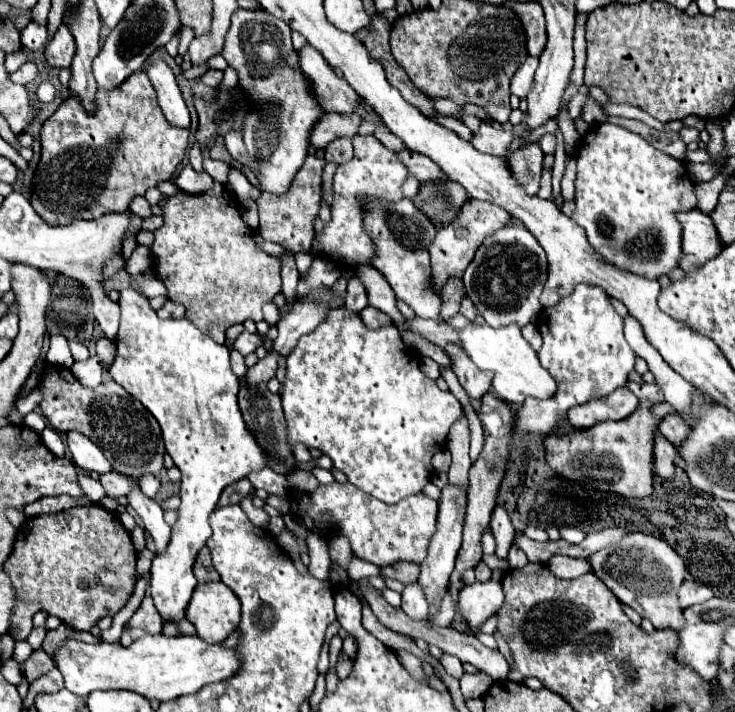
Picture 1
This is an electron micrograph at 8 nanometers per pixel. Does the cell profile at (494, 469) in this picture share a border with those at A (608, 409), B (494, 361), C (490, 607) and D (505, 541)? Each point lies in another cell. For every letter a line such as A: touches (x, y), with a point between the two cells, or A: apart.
A: apart
B: touches (501, 398)
C: touches (458, 593)
D: touches (490, 516)

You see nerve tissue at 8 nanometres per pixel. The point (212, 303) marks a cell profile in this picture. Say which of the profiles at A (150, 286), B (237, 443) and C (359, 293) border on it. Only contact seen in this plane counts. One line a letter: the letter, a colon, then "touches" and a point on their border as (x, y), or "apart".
A: touches (164, 285)
B: touches (203, 333)
C: apart

